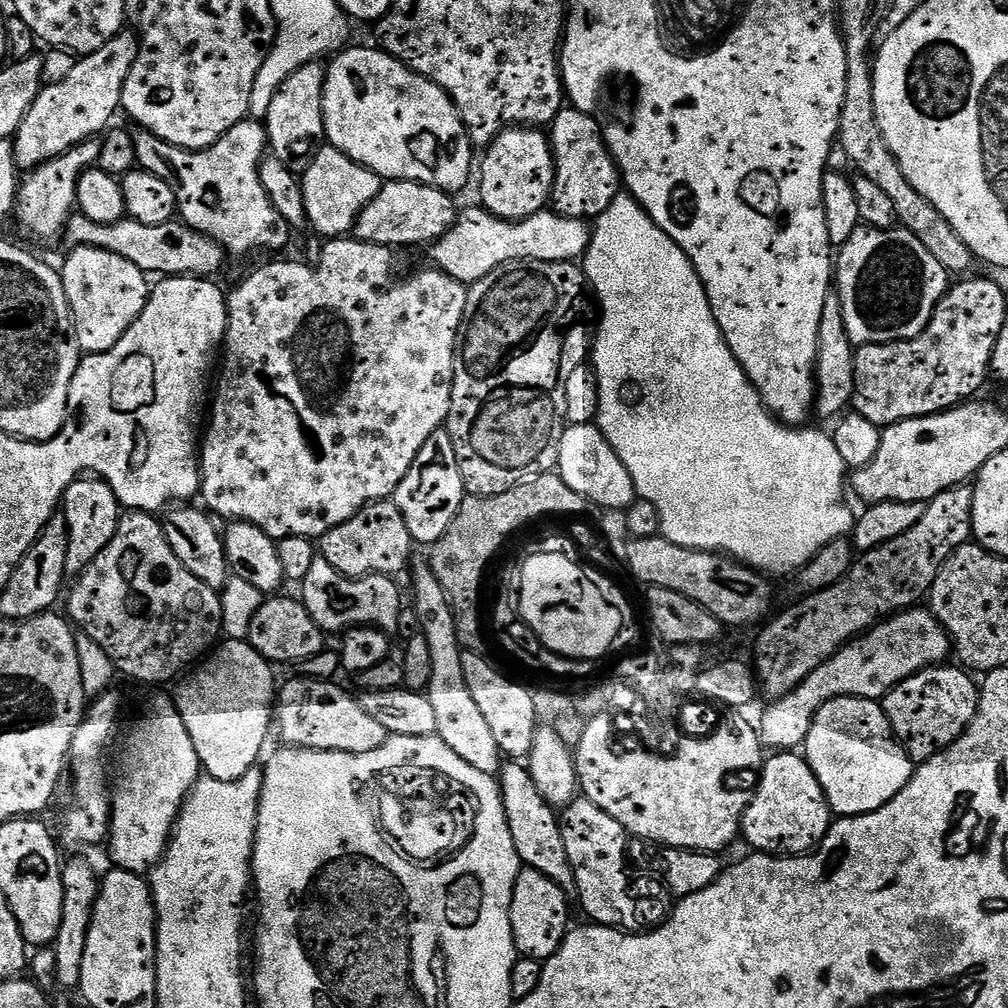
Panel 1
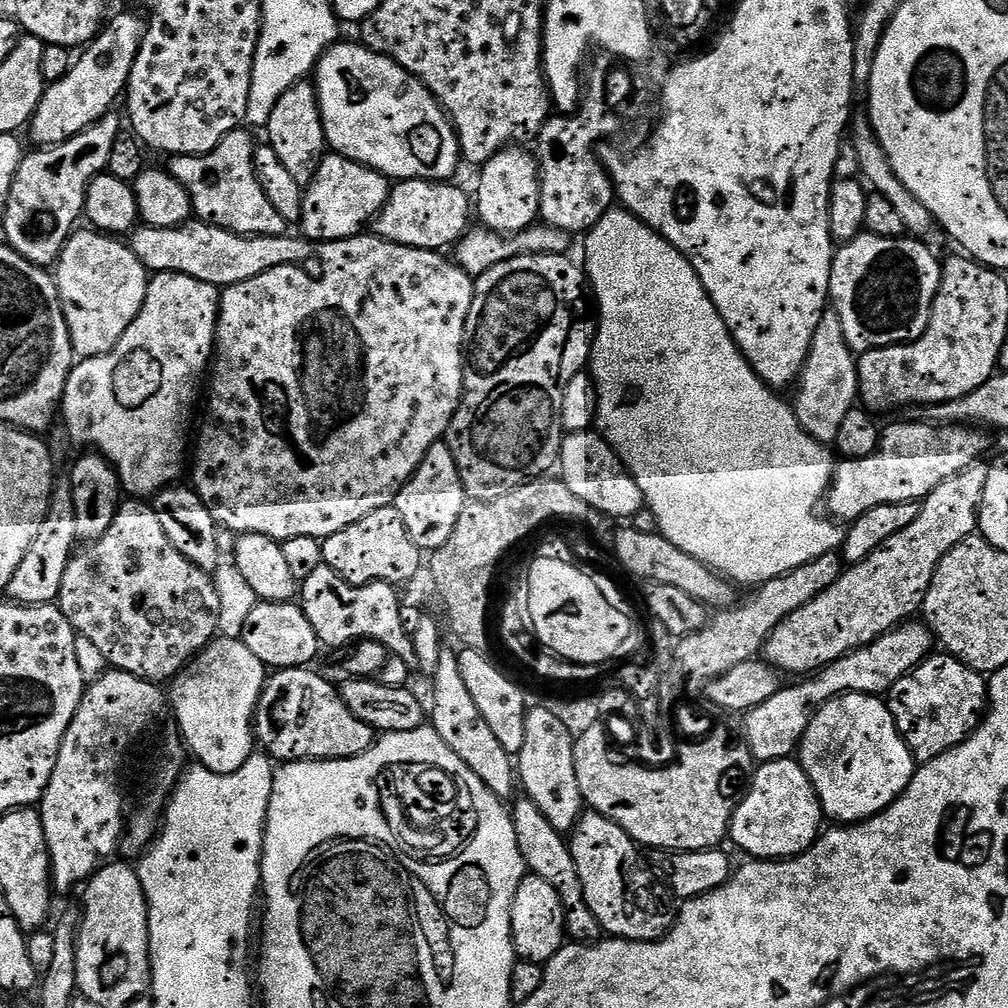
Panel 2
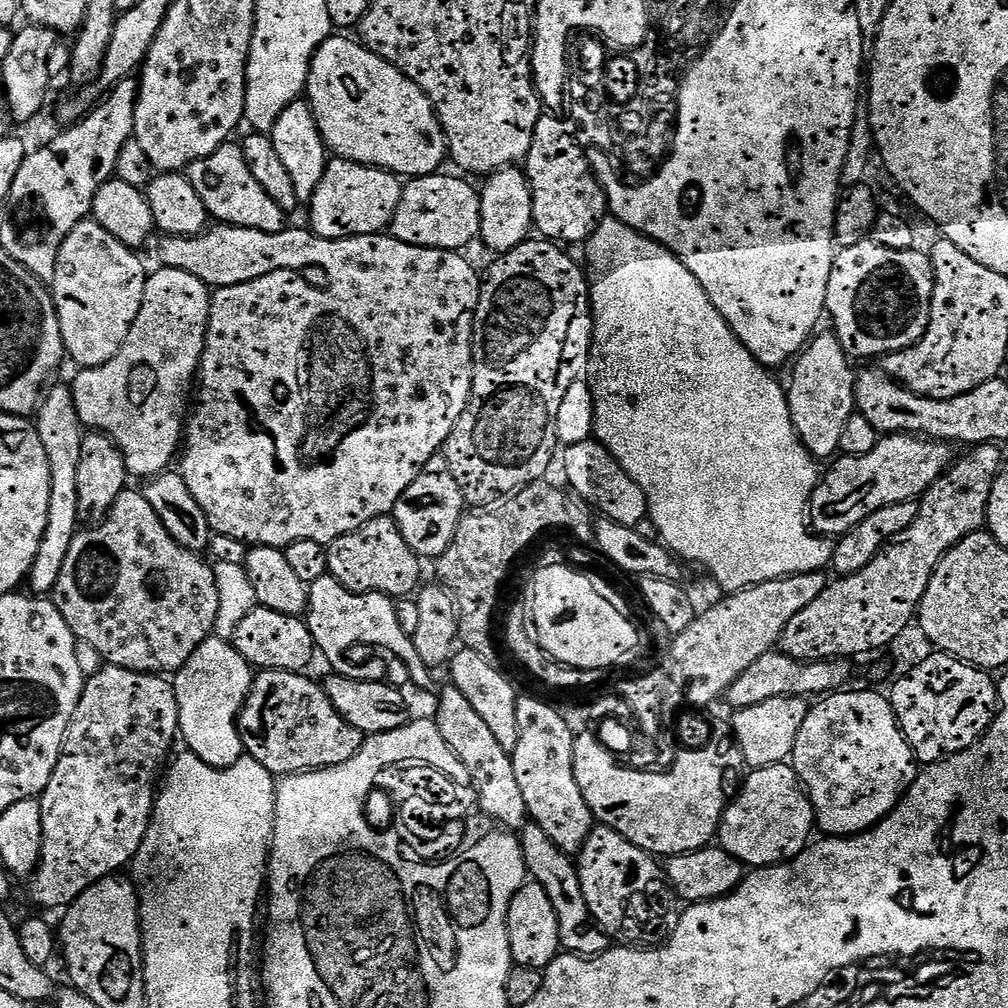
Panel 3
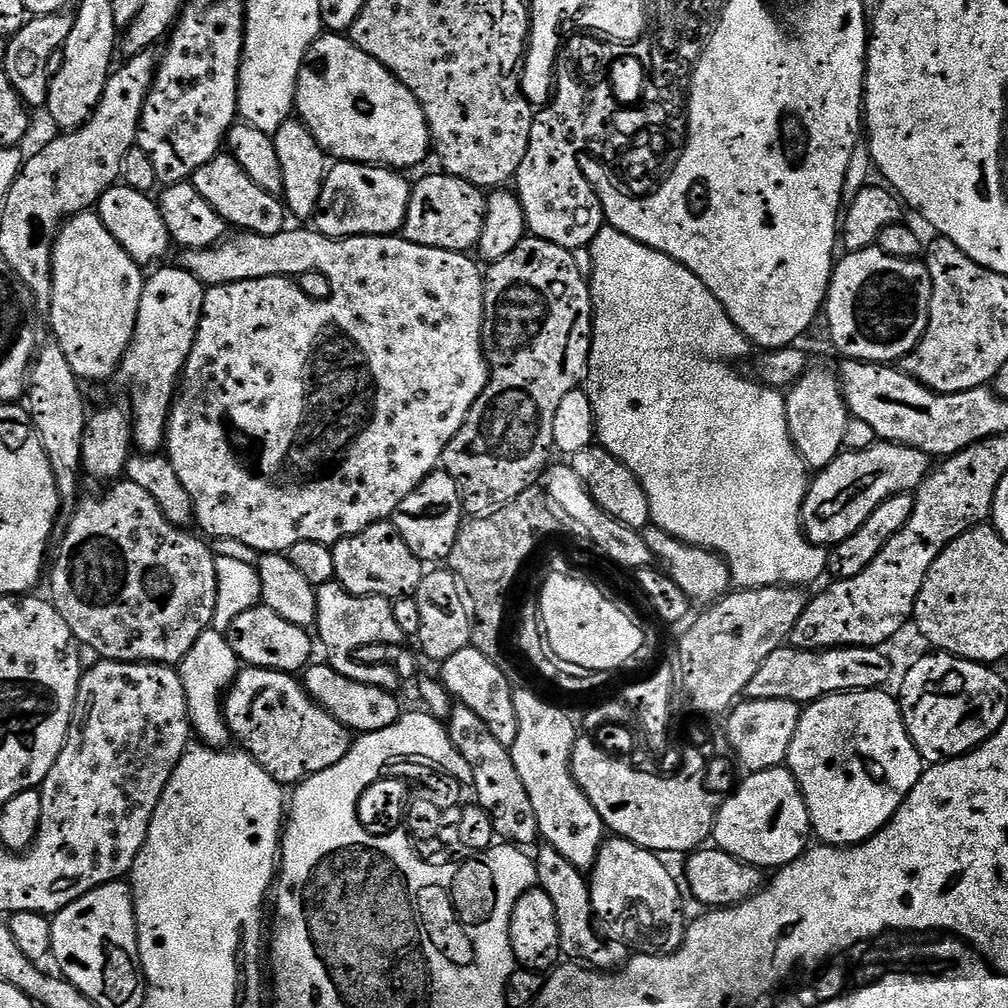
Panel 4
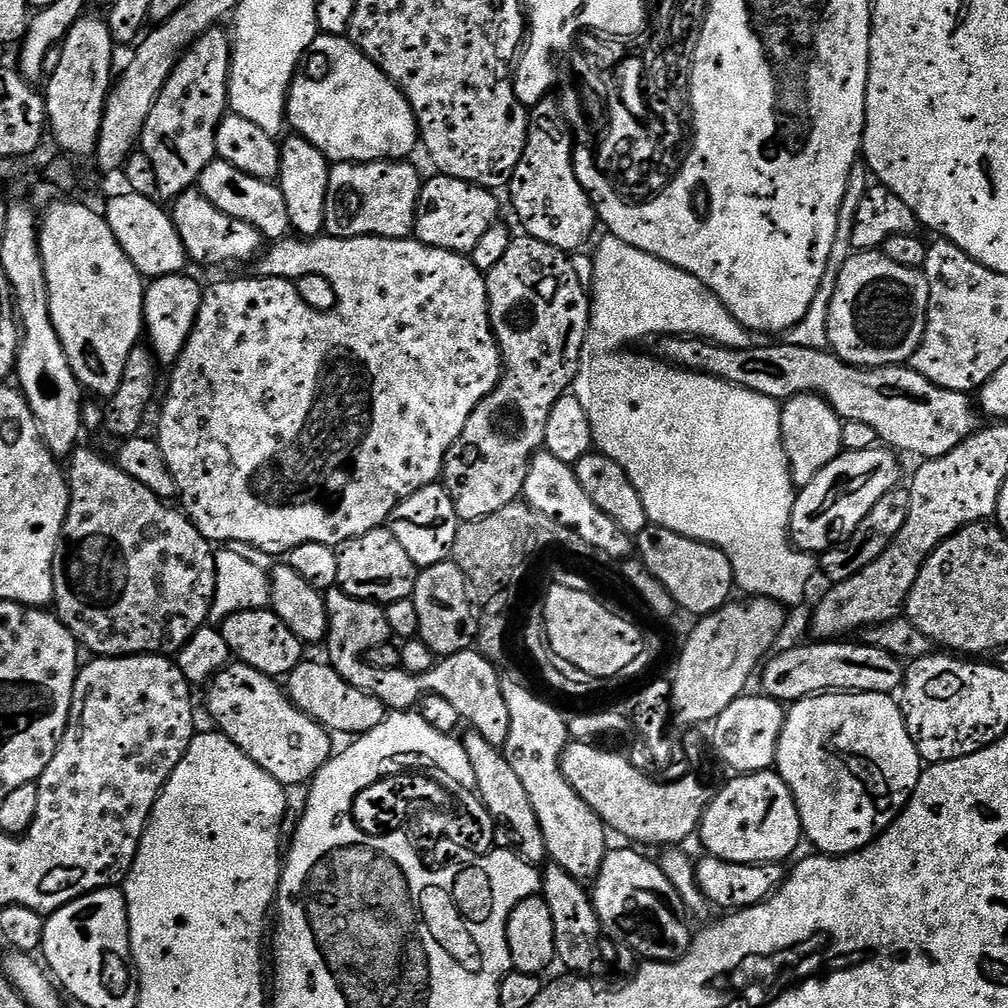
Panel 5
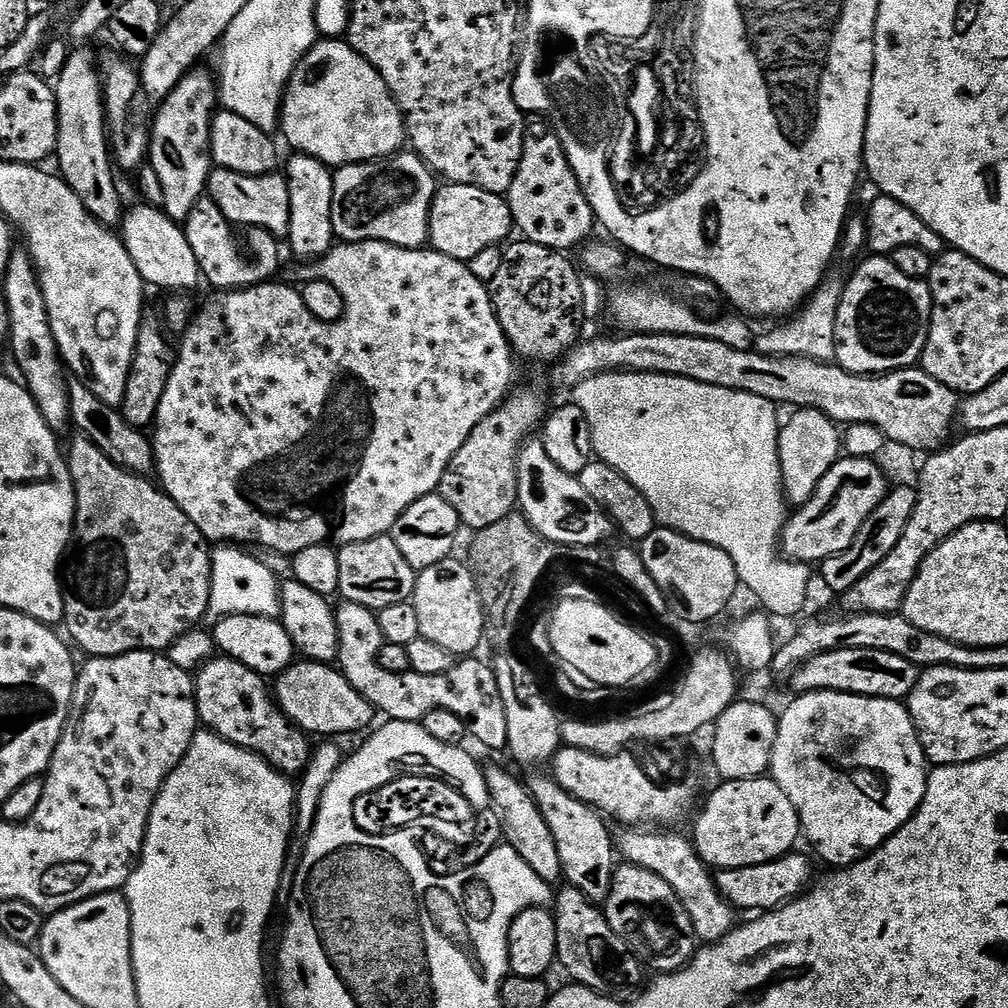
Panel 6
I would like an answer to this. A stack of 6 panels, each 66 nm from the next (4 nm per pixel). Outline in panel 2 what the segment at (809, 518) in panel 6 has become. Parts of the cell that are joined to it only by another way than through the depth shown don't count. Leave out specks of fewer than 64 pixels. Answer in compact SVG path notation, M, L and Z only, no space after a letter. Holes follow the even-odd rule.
M923 423L892 424L889 428L885 427L880 438L880 446L874 454L857 460L841 459L836 465L835 472L832 473L832 486L826 493L826 508L828 504L829 512L827 515L840 522L851 522L866 514L866 510L874 510L874 506L882 506L890 502L923 501L924 497L929 496L934 489L942 486L946 478L954 478L954 474L977 463L983 457L980 455L988 448L988 440L979 427Z

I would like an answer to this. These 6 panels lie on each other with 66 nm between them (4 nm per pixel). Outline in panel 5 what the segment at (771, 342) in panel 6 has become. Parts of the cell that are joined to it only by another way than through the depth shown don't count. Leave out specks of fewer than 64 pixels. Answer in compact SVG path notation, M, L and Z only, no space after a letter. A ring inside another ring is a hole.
M858 160L854 166L851 167L850 176L847 178L846 191L842 196L842 204L839 207L838 230L835 231L833 245L830 248L830 255L827 258L826 271L822 276L822 282L819 284L818 293L814 296L814 300L810 304L810 310L807 311L806 317L786 334L787 343L822 350L826 350L830 346L828 330L830 302L833 301L834 290L837 289L838 277L843 267L846 266L846 262L848 262L849 258L854 254L854 215L857 214L858 205L862 202L862 198L865 197L869 187L870 173L868 165L865 161Z

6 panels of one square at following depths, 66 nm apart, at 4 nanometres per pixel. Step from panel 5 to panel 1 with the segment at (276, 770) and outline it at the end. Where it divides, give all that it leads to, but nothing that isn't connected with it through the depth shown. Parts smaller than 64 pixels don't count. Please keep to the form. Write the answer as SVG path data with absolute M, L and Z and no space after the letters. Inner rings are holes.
M297 678L288 685L279 689L274 701L274 728L280 731L285 745L293 748L309 748L310 750L322 750L323 752L345 752L346 754L370 754L370 750L378 750L388 741L390 733L374 714L370 714L360 704L359 699L351 696L344 688L339 688L338 683L332 680L316 680L309 678Z

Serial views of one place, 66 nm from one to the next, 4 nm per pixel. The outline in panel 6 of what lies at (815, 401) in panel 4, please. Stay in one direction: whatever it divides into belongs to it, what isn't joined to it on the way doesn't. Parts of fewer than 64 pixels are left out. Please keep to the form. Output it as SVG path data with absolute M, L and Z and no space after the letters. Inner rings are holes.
M797 408L791 413L793 416L780 425L778 438L778 458L780 459L780 477L784 483L784 499L789 505L805 504L818 490L818 482L826 478L828 471L836 465L842 452L842 434L835 420L813 408Z

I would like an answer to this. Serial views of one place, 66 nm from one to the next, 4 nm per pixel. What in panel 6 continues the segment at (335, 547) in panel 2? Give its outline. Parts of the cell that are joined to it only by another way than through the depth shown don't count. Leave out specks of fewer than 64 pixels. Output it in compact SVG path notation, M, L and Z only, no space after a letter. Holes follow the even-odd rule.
M391 535L370 538L366 542L345 544L338 551L339 595L345 601L373 610L394 606L394 602L411 601L418 572L406 562L402 550Z

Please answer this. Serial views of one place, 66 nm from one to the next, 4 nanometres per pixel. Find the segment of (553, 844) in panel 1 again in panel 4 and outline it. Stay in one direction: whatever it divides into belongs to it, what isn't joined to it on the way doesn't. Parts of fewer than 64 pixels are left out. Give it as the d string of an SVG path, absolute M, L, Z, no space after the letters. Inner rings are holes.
M547 846L541 847L540 853L535 853L536 879L538 887L550 894L550 902L554 902L554 910L558 918L558 938L560 951L569 961L591 966L596 970L616 970L621 967L622 959L612 948L604 945L604 940L592 929L594 913L592 910L592 890L587 879L582 877L581 869L570 866L558 850Z

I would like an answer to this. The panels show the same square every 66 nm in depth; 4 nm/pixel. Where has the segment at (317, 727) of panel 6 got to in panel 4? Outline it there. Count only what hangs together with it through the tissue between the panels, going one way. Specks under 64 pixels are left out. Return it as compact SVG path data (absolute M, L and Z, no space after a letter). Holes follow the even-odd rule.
M328 662L309 664L302 673L302 683L316 703L322 705L331 716L338 718L342 726L356 734L386 730L386 726L394 726L394 722L398 722L402 715L402 707L400 708L393 693L362 682L354 682L332 668Z

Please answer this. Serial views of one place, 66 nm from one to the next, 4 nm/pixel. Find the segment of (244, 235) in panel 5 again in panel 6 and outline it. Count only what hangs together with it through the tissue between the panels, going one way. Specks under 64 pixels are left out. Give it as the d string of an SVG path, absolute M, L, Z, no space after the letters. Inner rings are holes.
M207 194L201 196L198 202L194 202L194 208L190 210L188 217L182 221L182 227L186 234L186 242L190 242L190 250L194 250L194 258L198 258L200 275L205 281L213 284L216 290L231 290L252 288L257 284L271 281L272 276L280 268L280 248L277 237L274 237L265 228L253 228L248 235L247 256L240 249L236 241L237 229L218 210L216 203Z

